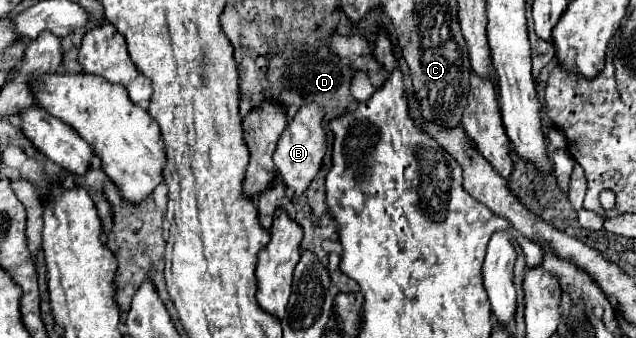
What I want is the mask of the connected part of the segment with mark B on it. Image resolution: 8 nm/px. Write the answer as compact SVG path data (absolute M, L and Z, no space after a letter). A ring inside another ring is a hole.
M318 105L302 107L294 115L292 123L288 123L288 127L282 133L282 137L278 141L278 147L274 151L274 163L278 167L278 177L280 177L282 185L286 185L296 197L300 197L308 189L308 185L316 177L316 173L320 169L320 163L322 163L322 157L326 153L326 133L320 127L322 117L324 117L322 113L324 111Z

